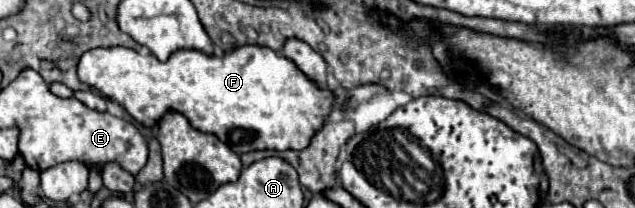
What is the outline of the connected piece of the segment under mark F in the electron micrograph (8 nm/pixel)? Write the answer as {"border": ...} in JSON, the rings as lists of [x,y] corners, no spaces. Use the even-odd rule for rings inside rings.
{"border":[[[245,45],[233,49],[231,53],[225,53],[223,57],[209,57],[201,51],[181,49],[175,51],[165,63],[161,63],[155,55],[141,55],[127,47],[101,47],[83,53],[83,57],[79,59],[77,75],[81,83],[97,89],[107,99],[125,107],[125,111],[145,127],[157,125],[161,117],[173,109],[185,115],[195,129],[219,137],[237,155],[259,149],[303,149],[305,145],[309,145],[313,133],[323,125],[325,117],[335,109],[331,91],[319,89],[295,67],[293,61],[269,47]]]}

